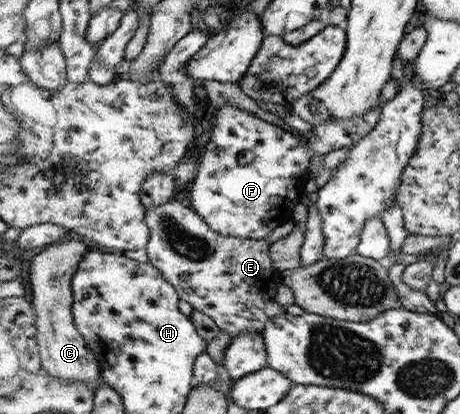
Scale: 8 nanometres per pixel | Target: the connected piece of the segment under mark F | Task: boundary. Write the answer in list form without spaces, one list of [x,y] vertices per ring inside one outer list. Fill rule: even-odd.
[[[390,79],[384,91],[381,91],[381,103],[364,115],[312,125],[309,133],[302,133],[308,137],[308,147],[304,147],[300,138],[296,139],[292,133],[286,133],[276,124],[266,122],[246,110],[234,106],[218,109],[200,173],[190,191],[191,207],[222,235],[255,240],[268,238],[272,229],[295,221],[293,209],[305,191],[312,155],[326,155],[348,148],[368,135],[381,118],[381,107],[398,95],[400,87],[402,85],[396,80]]]

